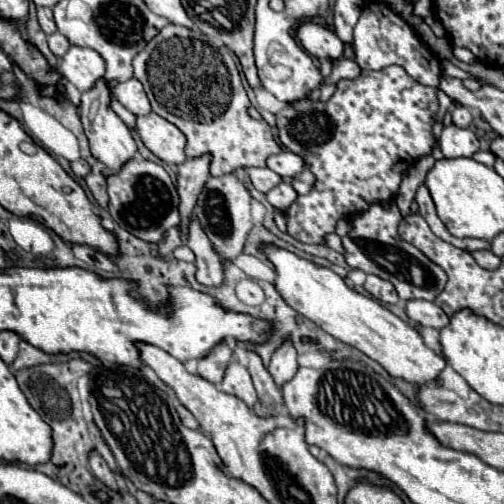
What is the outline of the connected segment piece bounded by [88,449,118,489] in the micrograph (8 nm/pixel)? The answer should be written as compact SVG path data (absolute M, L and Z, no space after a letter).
M96 449L90 451L90 459L88 459L88 463L90 463L92 473L94 473L104 485L108 485L108 487L112 487L112 489L118 487L118 485L116 485L116 477L114 477L114 473L110 471L110 467L106 465L106 461L102 459L102 455L100 455Z

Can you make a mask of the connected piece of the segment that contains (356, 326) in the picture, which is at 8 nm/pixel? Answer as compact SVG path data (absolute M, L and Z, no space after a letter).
M264 247L264 251L276 267L276 289L280 291L284 301L300 315L316 323L334 339L356 347L358 351L380 363L392 377L400 377L412 385L428 385L440 379L442 369L446 367L446 359L434 349L426 347L424 339L414 327L390 313L376 299L356 293L334 271L296 257L286 249Z

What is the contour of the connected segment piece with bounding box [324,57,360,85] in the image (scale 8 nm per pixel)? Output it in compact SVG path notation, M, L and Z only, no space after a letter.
M344 57L342 61L336 61L336 67L332 69L332 75L324 79L324 85L332 85L340 79L354 79L358 73L360 73L360 67L354 63L354 59Z

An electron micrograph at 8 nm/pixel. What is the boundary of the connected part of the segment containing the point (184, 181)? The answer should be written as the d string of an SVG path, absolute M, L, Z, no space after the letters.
M206 155L198 159L186 159L182 165L178 165L178 195L180 195L180 231L184 237L188 237L188 227L192 221L192 213L198 201L198 195L208 179L208 165L210 159Z

